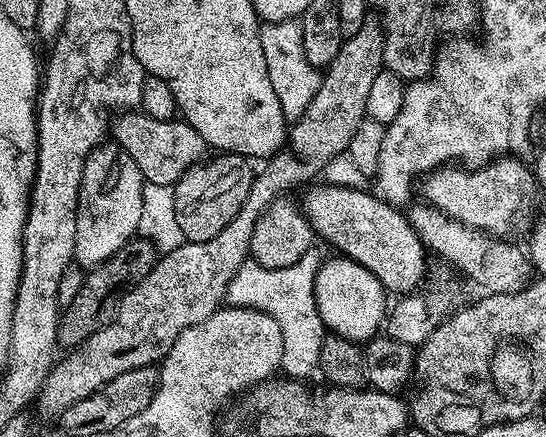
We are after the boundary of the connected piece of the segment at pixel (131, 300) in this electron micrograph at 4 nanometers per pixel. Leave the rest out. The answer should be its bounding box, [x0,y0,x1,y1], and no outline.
[35,16,385,420]

